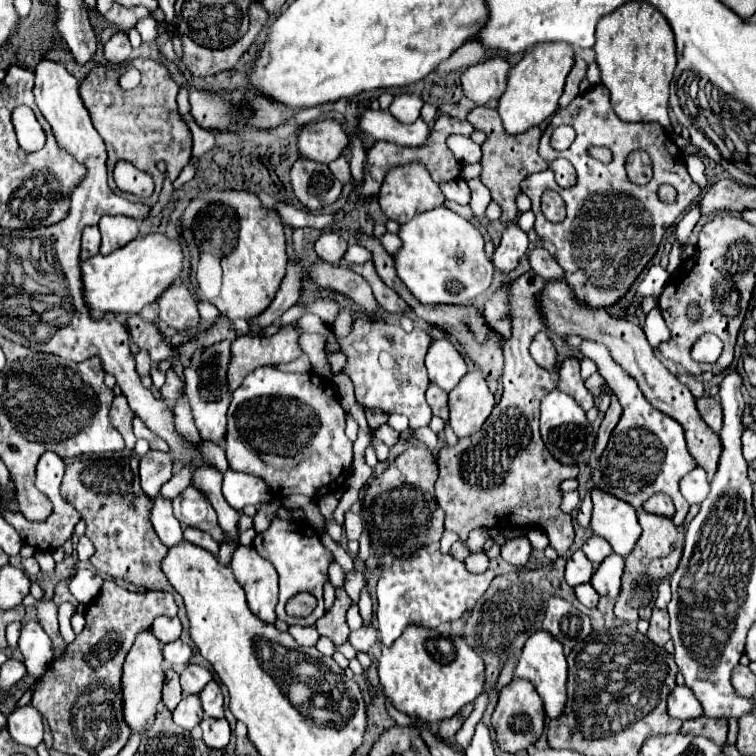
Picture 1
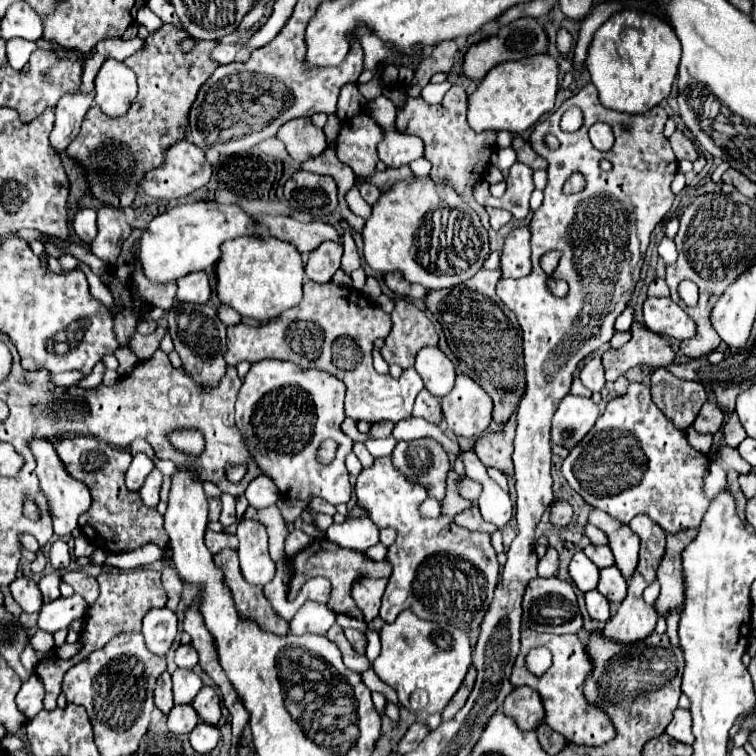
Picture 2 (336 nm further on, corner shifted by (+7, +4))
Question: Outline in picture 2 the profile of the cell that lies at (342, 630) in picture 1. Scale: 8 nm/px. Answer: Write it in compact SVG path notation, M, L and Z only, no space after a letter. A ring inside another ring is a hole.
M314 539L304 551L300 551L296 557L292 557L292 569L294 569L294 575L292 575L292 585L290 585L290 591L288 591L288 601L292 601L298 591L302 589L302 585L310 579L310 577L316 577L316 575L322 575L322 577L328 577L332 579L332 595L330 595L330 611L334 613L344 613L348 617L356 617L356 619L364 619L362 617L362 611L356 607L356 603L352 601L350 597L350 587L352 583L362 577L364 573L370 575L370 577L388 577L390 575L390 567L384 565L384 561L376 563L372 559L368 559L364 553L358 553L358 551L352 551L352 549L342 549L334 543L330 543L328 539Z

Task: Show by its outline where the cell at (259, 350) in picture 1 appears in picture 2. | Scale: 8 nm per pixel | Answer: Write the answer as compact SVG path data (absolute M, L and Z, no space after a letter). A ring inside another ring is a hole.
M306 281L304 283L304 299L300 305L286 309L278 321L262 325L262 327L248 327L248 325L234 325L228 327L228 351L226 351L226 363L236 367L240 361L262 361L262 359L288 359L294 361L302 367L312 367L326 371L338 379L344 381L346 385L346 415L360 421L392 421L398 423L402 419L408 419L412 415L412 405L414 405L418 391L424 387L420 375L416 373L414 367L403 371L399 378L395 379L390 374L382 375L374 371L372 367L372 341L374 339L384 339L388 337L392 329L392 319L388 313L384 313L378 305L368 301L362 293L358 293L352 287L338 287L334 283L314 283Z

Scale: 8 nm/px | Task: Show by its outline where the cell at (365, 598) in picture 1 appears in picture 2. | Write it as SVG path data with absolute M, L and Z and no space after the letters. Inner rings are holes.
M408 609L402 611L394 623L386 623L380 629L382 651L372 661L376 675L388 683L396 693L400 705L412 713L442 713L448 701L462 685L470 667L470 641L466 631L422 621Z

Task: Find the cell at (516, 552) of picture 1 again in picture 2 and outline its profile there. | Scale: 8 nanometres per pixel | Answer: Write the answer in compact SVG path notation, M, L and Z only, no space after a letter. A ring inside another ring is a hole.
M472 507L472 509L468 509L468 511L460 513L460 515L456 515L454 521L456 521L458 525L462 525L462 527L466 527L466 529L470 529L470 531L478 531L478 533L488 533L488 535L492 535L492 533L496 531L496 527L494 527L492 523L486 523L486 521L482 519L478 507Z

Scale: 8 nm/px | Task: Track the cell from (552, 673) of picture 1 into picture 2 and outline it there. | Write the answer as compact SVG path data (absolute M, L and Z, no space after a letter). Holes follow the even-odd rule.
M524 629L522 631L522 651L514 663L510 683L512 683L512 687L520 687L520 685L532 687L542 695L544 709L546 709L544 723L550 725L554 731L558 731L560 735L564 735L568 741L572 741L576 745L596 747L614 737L614 727L612 727L610 719L606 717L606 713L602 713L600 709L594 709L594 705L590 705L582 697L582 681L586 679L588 671L590 671L590 659L586 657L584 641L578 635L546 635L546 633L536 633L534 629ZM534 647L546 647L546 649L550 649L550 653L554 657L550 669L540 677L536 677L534 673L530 673L526 669L526 655Z

